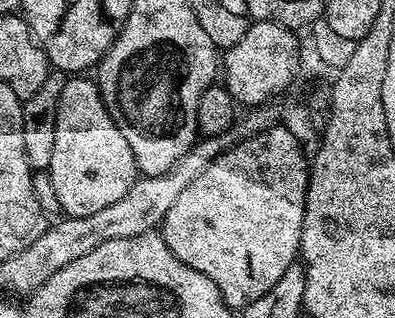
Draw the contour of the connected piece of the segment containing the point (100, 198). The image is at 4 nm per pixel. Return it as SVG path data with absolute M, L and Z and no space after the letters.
M69 77L65 80L57 110L55 149L51 153L48 169L61 210L69 217L91 217L91 213L99 213L99 209L115 205L115 201L131 190L139 178L135 153L131 153L127 137L123 137L119 125L115 125L96 82L92 78L85 78L89 77Z

